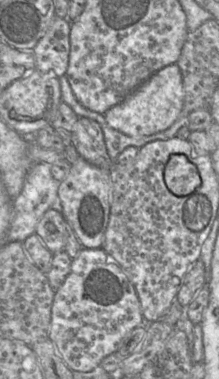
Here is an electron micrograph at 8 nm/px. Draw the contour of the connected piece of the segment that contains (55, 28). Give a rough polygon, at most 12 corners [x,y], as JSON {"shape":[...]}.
{"shape":[[54,17],[33,48],[35,69],[66,74],[70,20]]}

